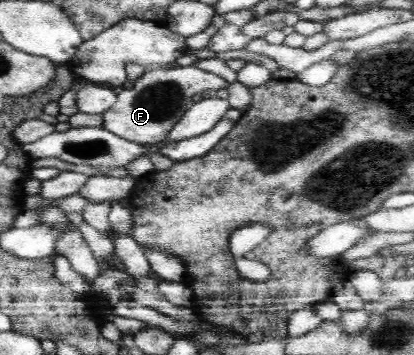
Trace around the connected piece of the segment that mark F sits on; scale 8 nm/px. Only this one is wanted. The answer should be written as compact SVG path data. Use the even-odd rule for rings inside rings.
M191 66L150 67L133 85L124 86L117 95L116 103L104 114L103 126L118 137L134 144L152 144L164 141L182 115L193 104L192 98L206 90L228 89L226 79Z

